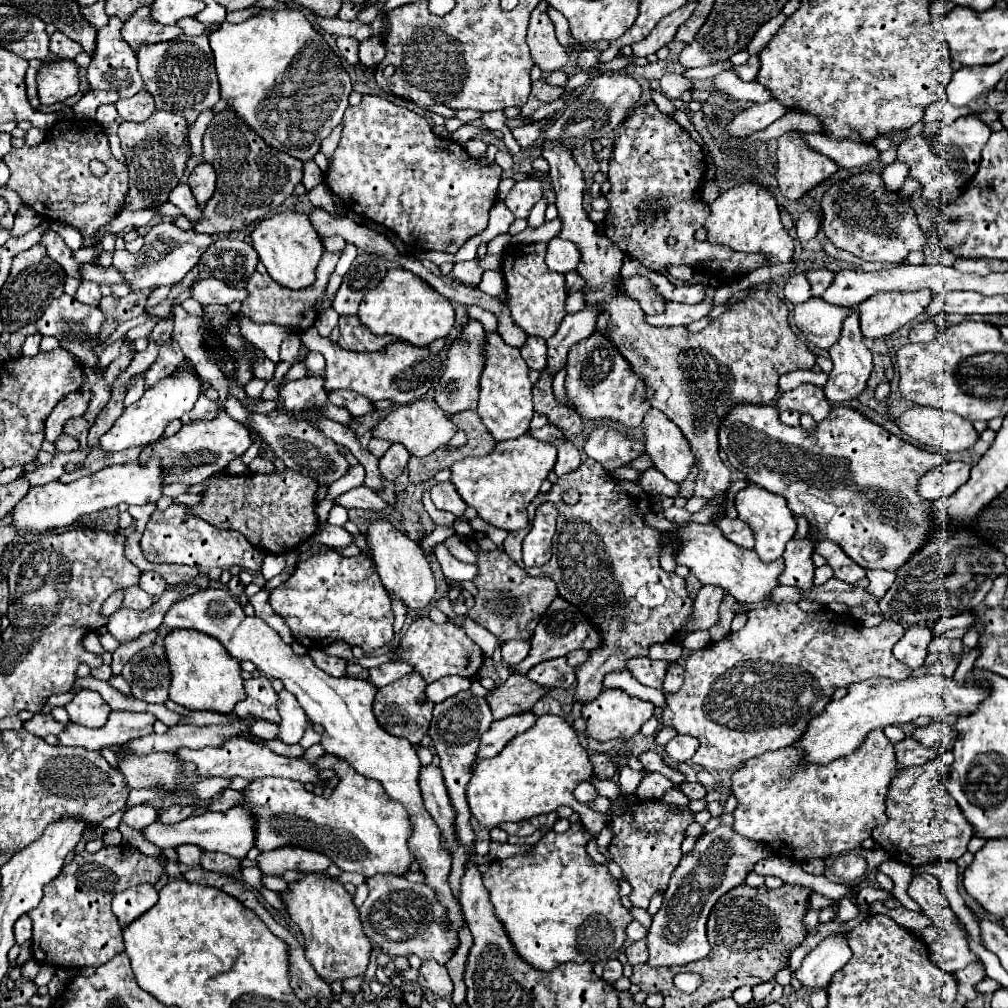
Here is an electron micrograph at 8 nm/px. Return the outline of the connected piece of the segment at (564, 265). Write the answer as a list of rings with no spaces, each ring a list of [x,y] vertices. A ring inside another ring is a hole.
[[[553,238],[551,244],[547,244],[547,256],[545,262],[549,266],[549,270],[553,272],[569,272],[577,266],[579,262],[579,250],[563,238]]]

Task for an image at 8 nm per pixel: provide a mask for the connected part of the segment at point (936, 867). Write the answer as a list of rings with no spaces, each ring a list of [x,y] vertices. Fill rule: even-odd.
[[[939,861],[925,866],[918,866],[913,868],[913,875],[915,874],[933,874],[938,878],[941,888],[951,906],[953,912],[957,914],[959,919],[965,924],[966,930],[971,936],[972,940],[983,944],[980,937],[980,928],[972,912],[966,907],[961,895],[959,894],[958,881],[958,866],[955,862]]]

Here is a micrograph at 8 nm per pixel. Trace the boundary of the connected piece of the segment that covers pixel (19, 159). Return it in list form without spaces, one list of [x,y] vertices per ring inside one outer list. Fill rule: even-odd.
[[[63,118],[57,120],[49,130],[47,136],[41,144],[37,146],[23,146],[23,148],[13,148],[3,162],[9,166],[11,170],[11,178],[7,182],[7,188],[15,190],[19,194],[19,198],[33,208],[43,220],[51,220],[51,222],[61,222],[61,224],[69,224],[73,228],[77,228],[83,236],[83,246],[85,248],[93,248],[99,246],[101,242],[97,240],[97,232],[101,228],[105,228],[121,210],[123,210],[123,202],[129,190],[129,170],[125,164],[121,164],[117,158],[113,158],[111,150],[109,150],[109,140],[107,134],[103,132],[103,126],[95,120],[85,120],[85,118]],[[97,158],[101,162],[105,162],[109,166],[109,172],[103,178],[97,178],[91,174],[89,170],[89,162]]]

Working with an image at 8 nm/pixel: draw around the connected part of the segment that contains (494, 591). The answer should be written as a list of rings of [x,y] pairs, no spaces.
[[[471,538],[465,544],[477,554],[475,566],[479,568],[473,584],[477,586],[477,594],[473,596],[473,606],[467,610],[467,618],[475,624],[487,628],[499,642],[507,640],[531,640],[539,618],[545,614],[547,606],[557,596],[557,586],[547,576],[529,576],[521,566],[517,566],[505,552],[491,550],[487,554],[479,554],[475,546],[471,546]]]

